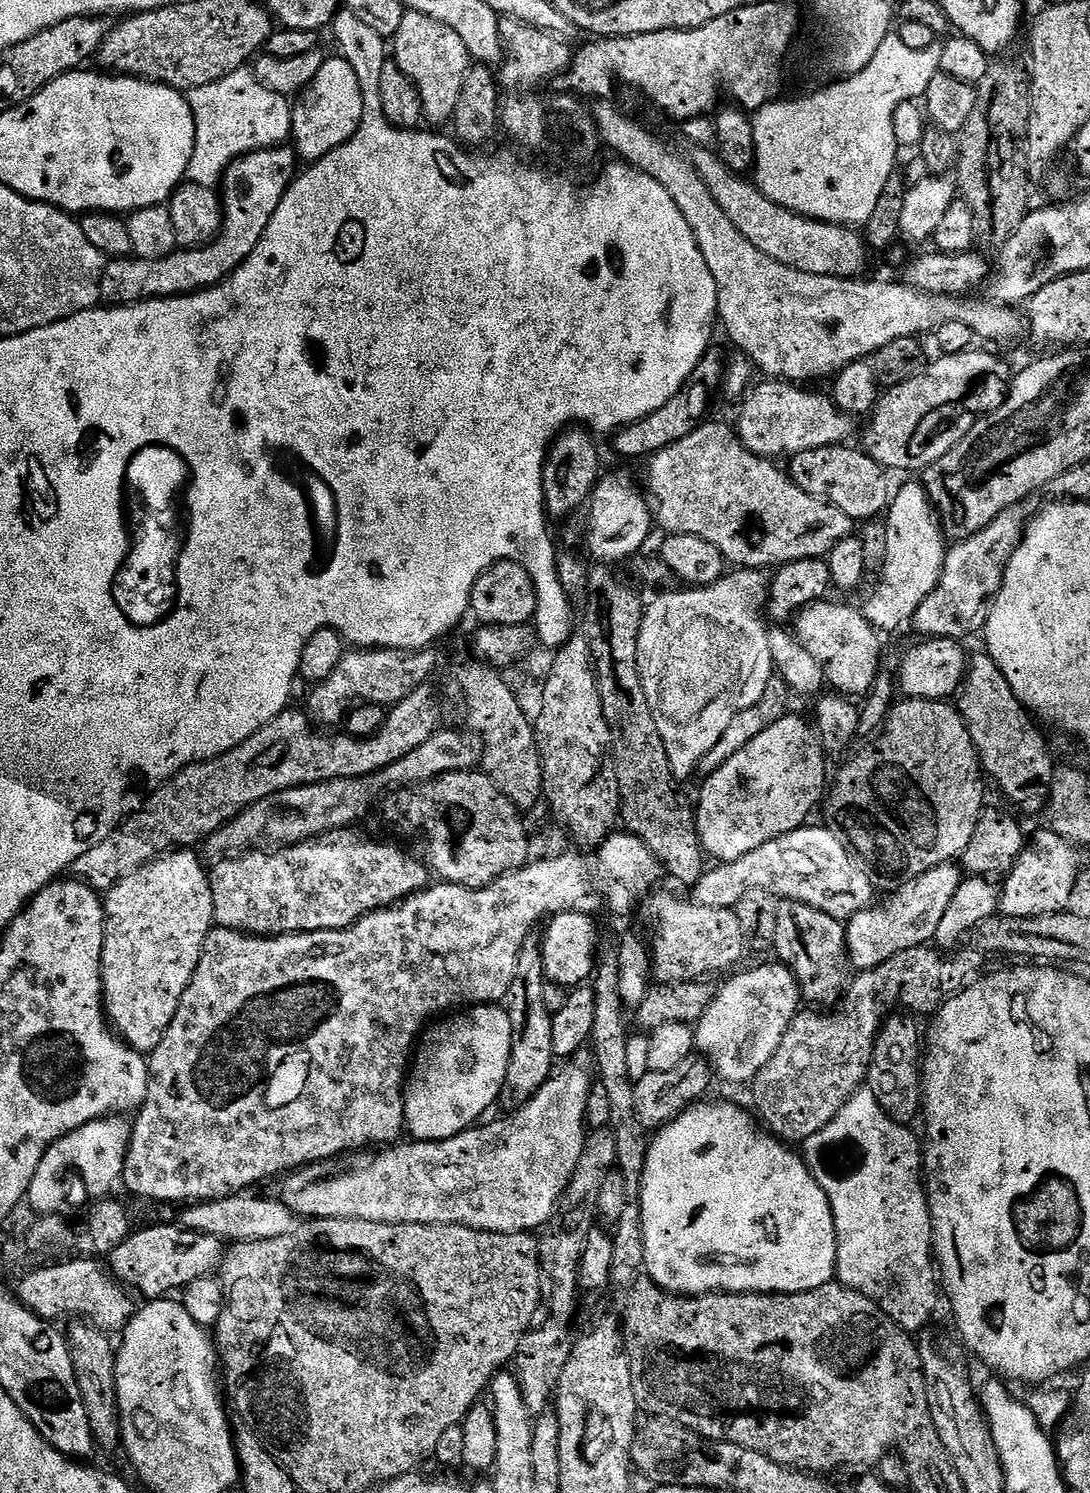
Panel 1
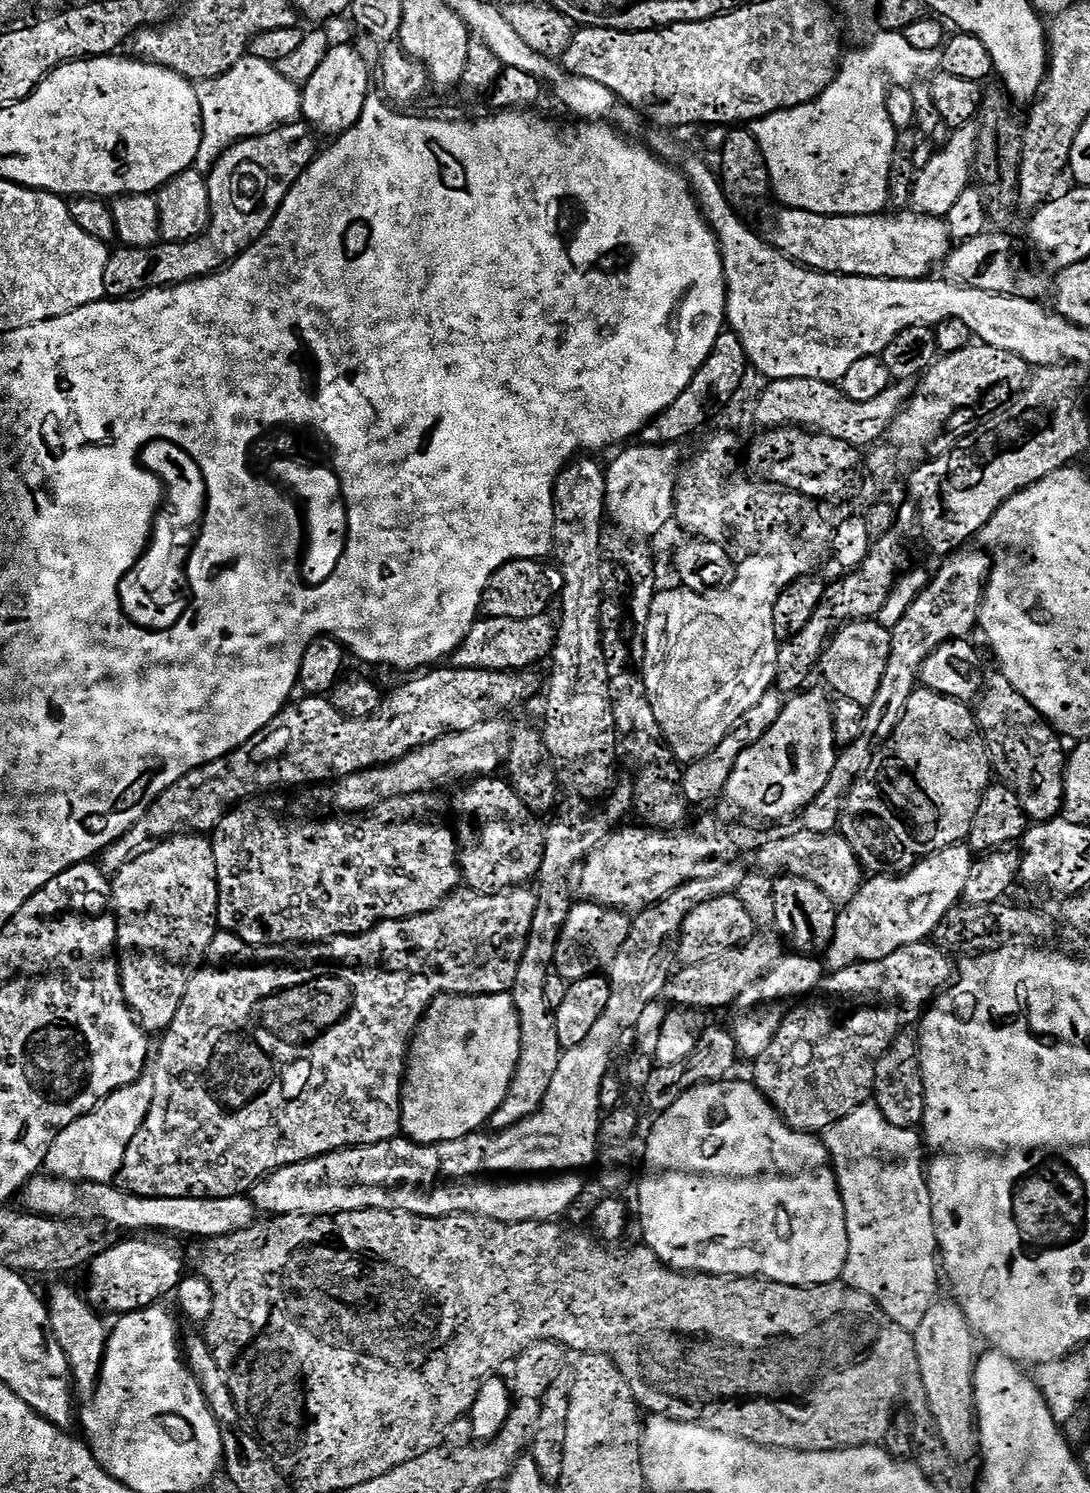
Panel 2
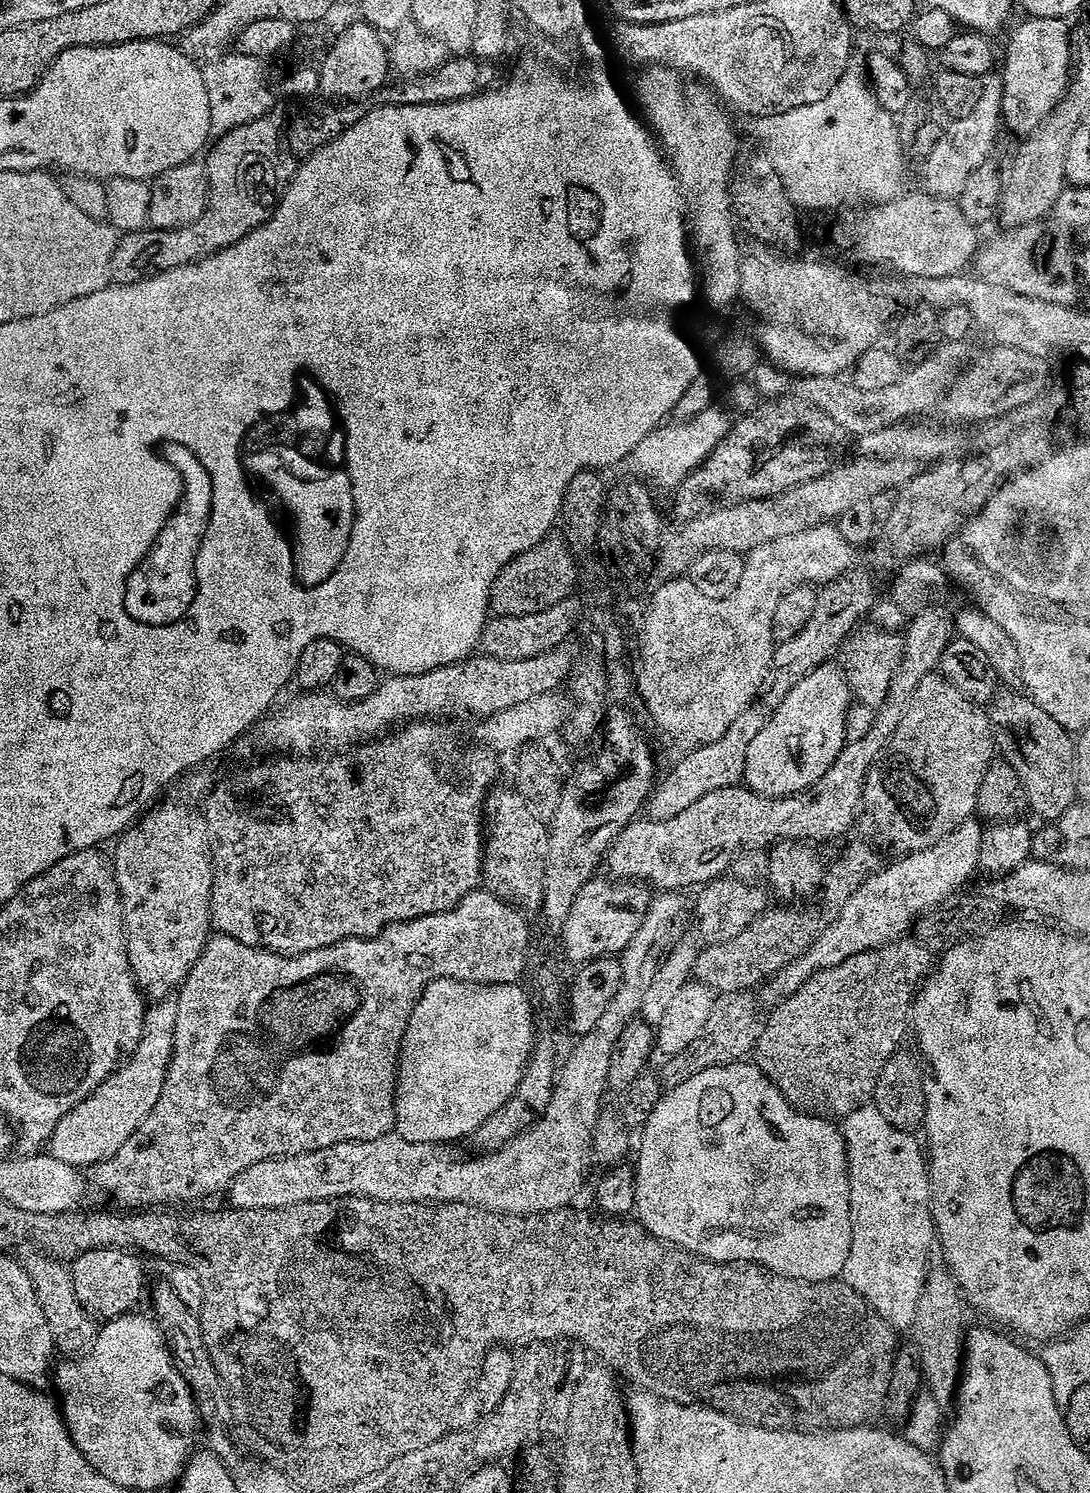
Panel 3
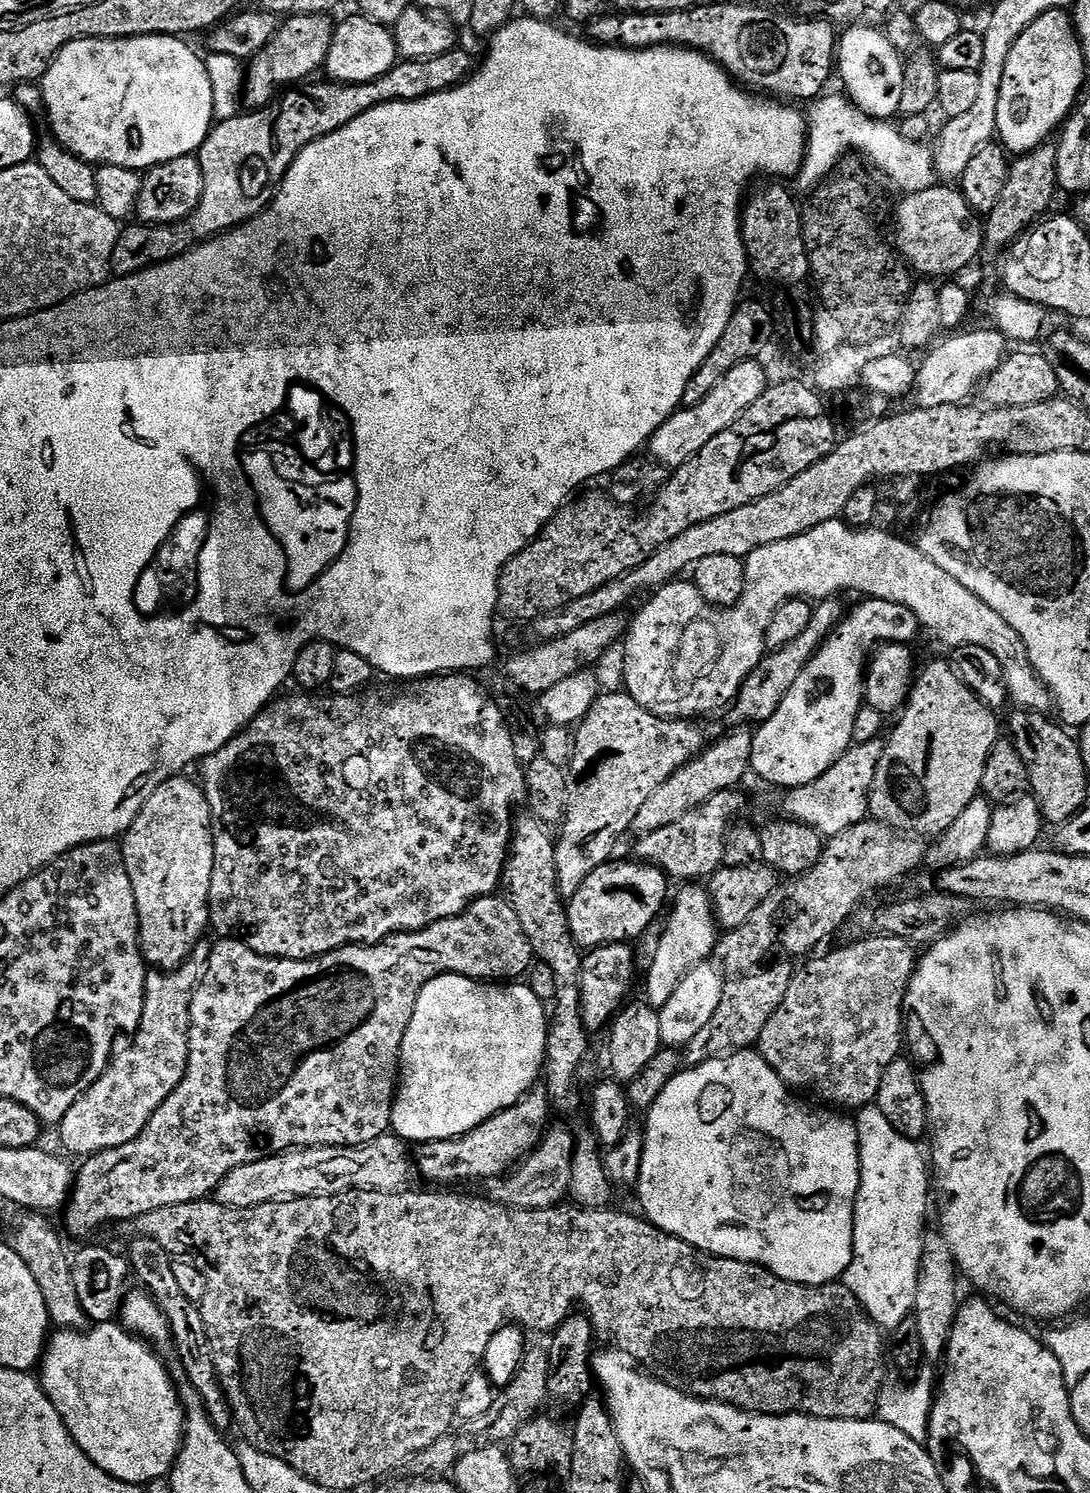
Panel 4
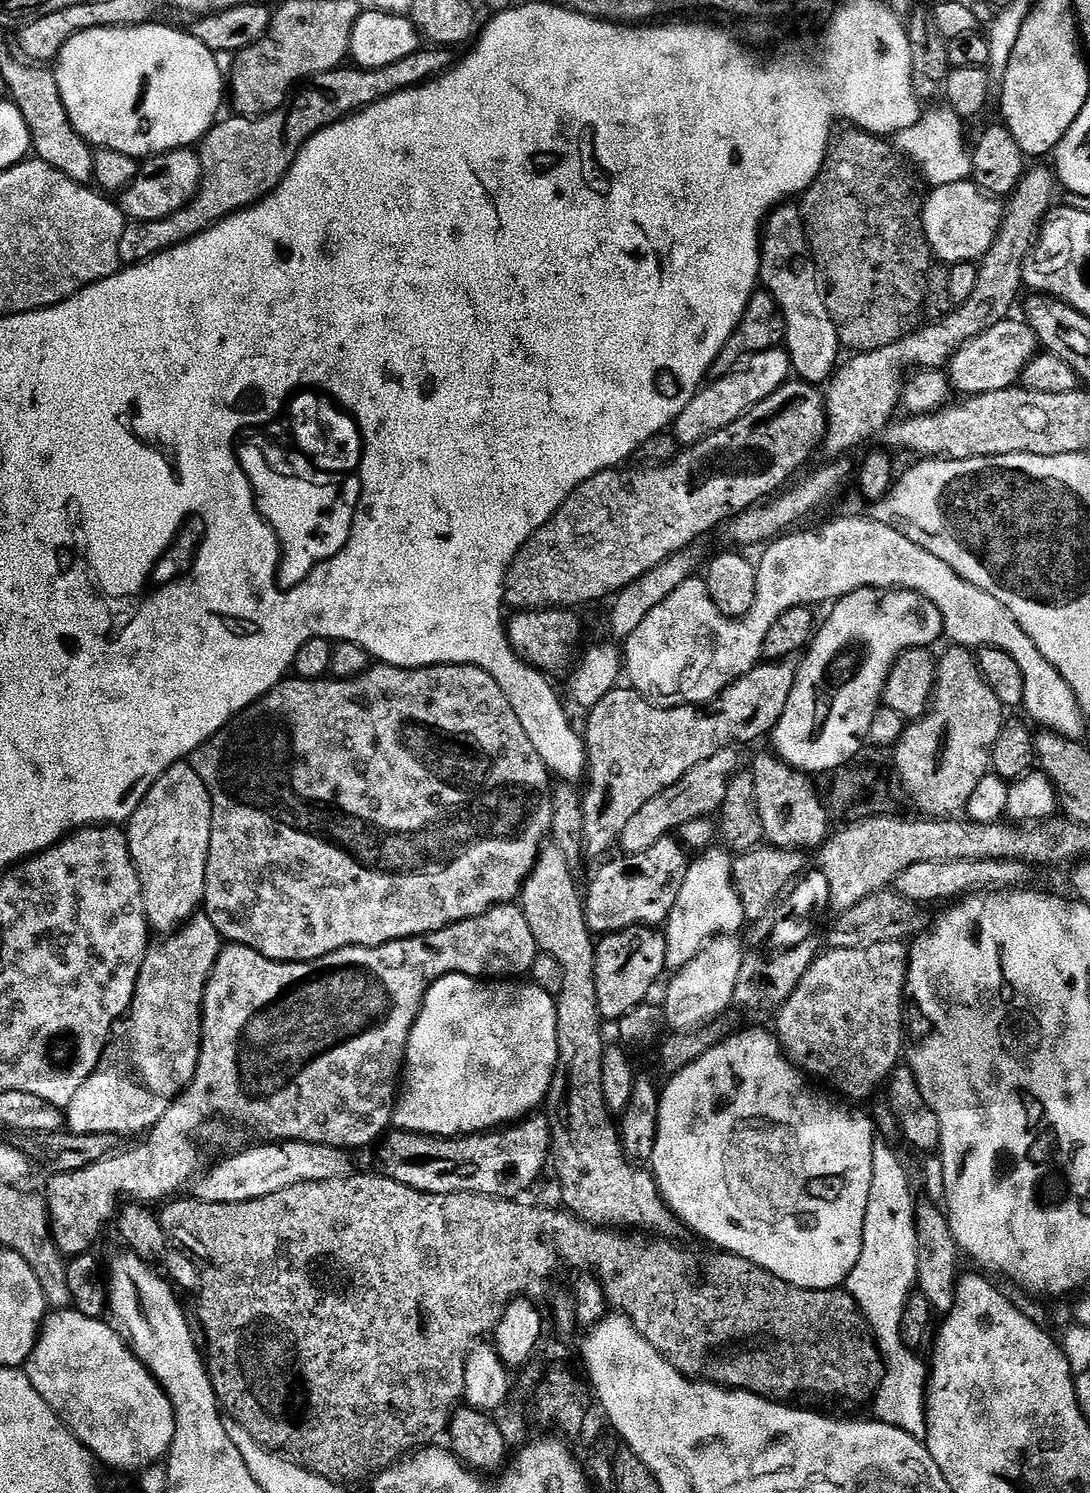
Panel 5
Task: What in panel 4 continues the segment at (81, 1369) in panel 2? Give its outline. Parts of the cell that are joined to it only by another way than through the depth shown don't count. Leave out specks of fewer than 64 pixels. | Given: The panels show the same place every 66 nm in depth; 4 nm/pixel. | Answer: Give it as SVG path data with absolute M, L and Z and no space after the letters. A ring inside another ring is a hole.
M20 1210L12 1220L12 1237L10 1243L18 1258L30 1266L30 1274L34 1274L34 1282L38 1282L38 1290L42 1290L42 1298L46 1302L48 1319L60 1330L84 1330L89 1327L88 1316L78 1303L78 1293L74 1287L74 1274L70 1252L64 1249L58 1233L52 1229L47 1215L39 1211Z

